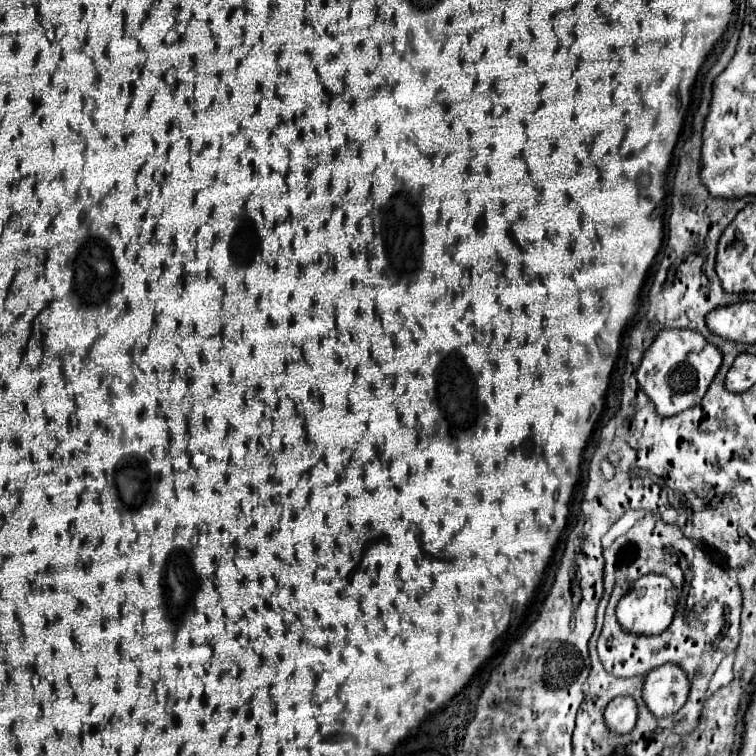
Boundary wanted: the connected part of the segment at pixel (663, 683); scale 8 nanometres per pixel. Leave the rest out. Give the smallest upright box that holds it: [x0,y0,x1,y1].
[643,663,687,719]

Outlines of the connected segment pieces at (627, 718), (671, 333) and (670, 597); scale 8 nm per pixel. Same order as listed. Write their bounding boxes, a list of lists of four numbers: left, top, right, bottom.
[[603,697,637,735],[635,329,721,417],[615,575,677,635]]

